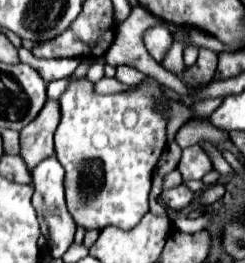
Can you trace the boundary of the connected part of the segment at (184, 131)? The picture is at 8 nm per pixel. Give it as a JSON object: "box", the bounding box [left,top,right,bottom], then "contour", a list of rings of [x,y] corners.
{"box":[177,118,227,148],"contour":[[[209,118],[203,120],[189,120],[179,132],[177,132],[177,144],[181,148],[189,148],[189,146],[197,146],[201,142],[223,142],[227,138],[227,132],[221,132],[219,128],[215,128]]]}

